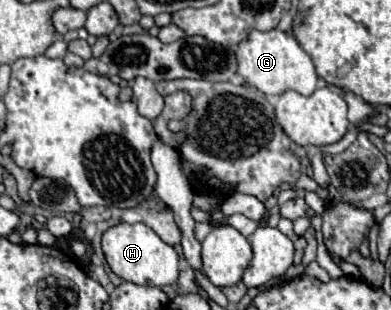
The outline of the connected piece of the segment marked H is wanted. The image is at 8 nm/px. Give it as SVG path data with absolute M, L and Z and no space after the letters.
M117 224L103 234L103 252L111 270L133 284L149 286L169 286L179 278L179 256L173 246L163 242L147 224Z

